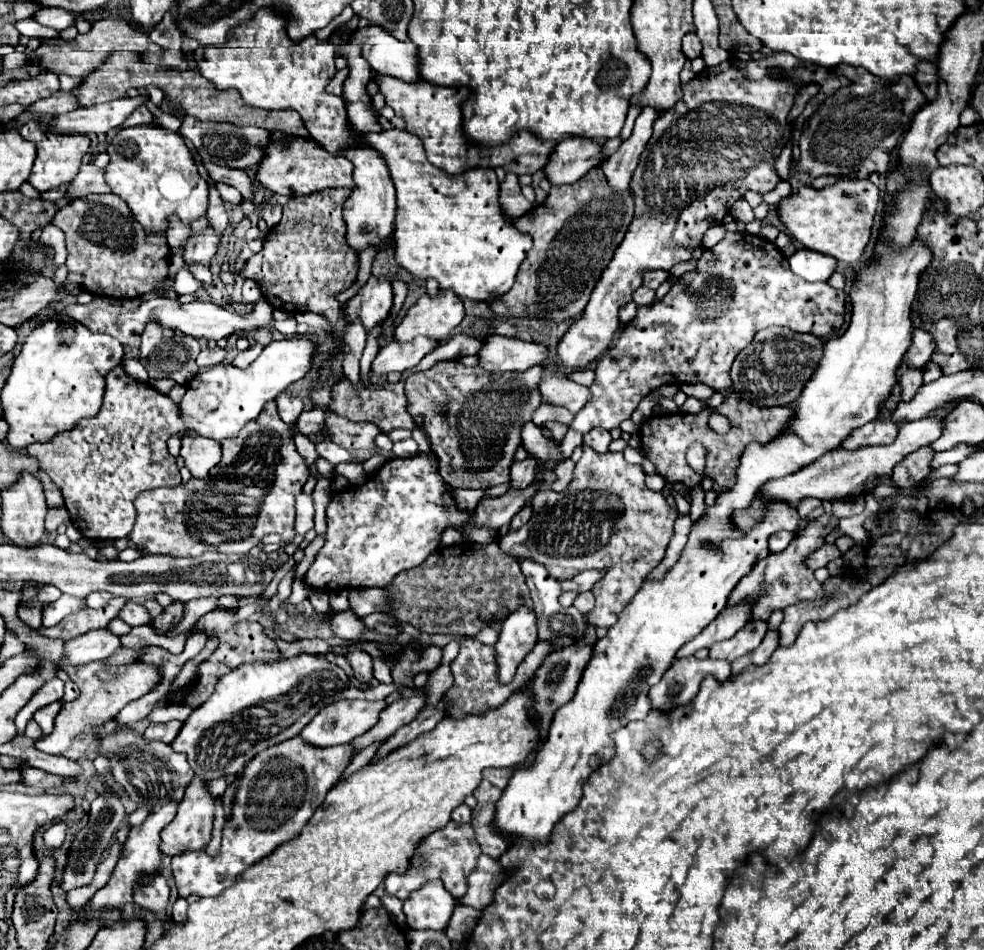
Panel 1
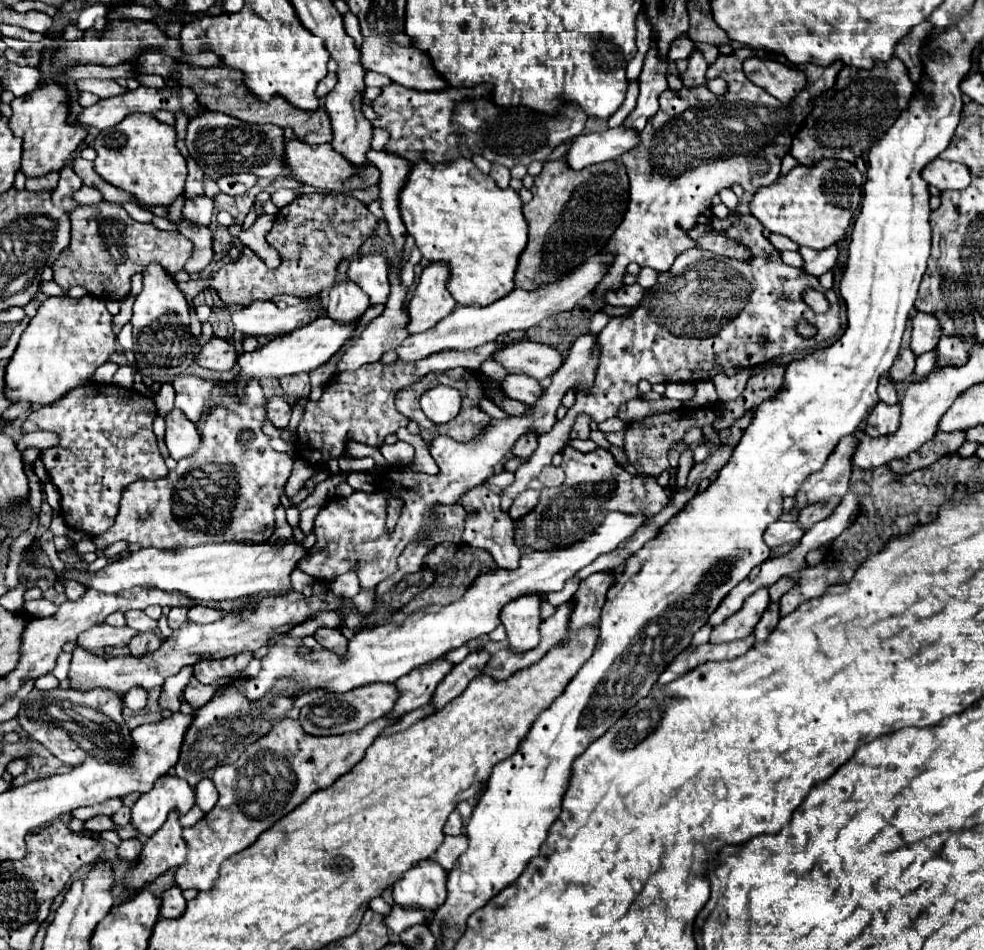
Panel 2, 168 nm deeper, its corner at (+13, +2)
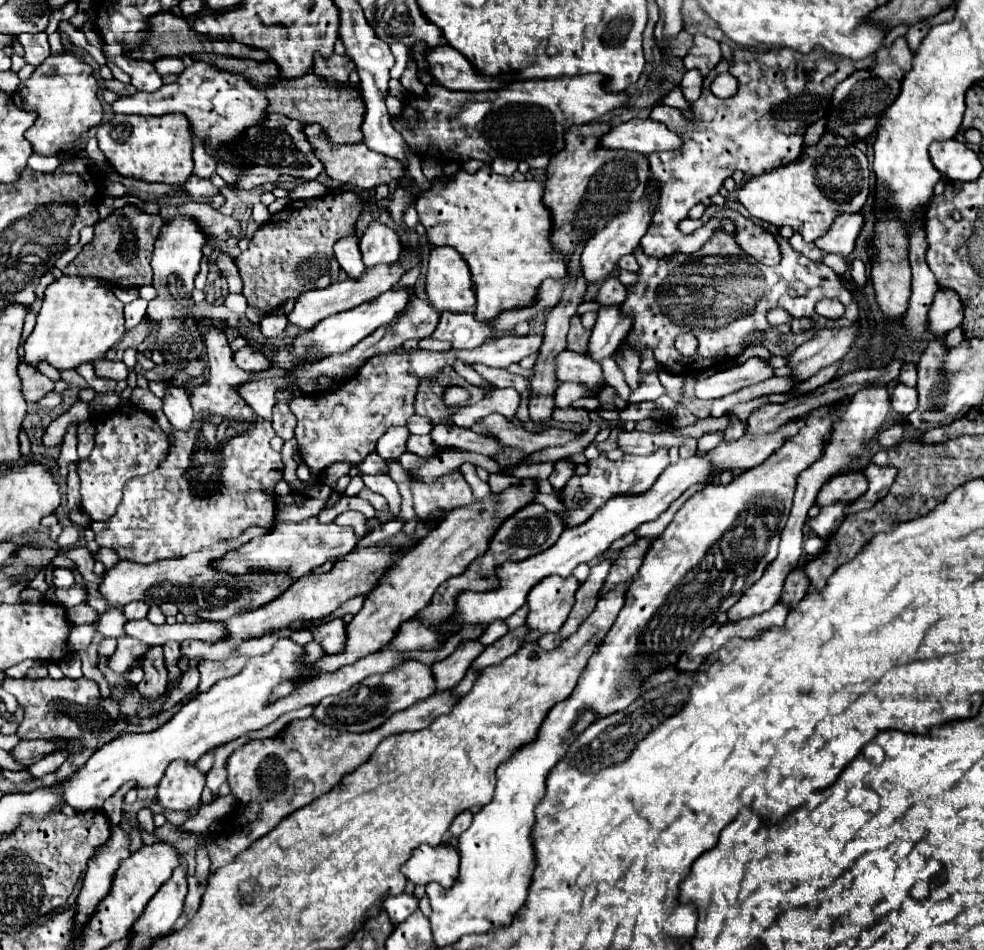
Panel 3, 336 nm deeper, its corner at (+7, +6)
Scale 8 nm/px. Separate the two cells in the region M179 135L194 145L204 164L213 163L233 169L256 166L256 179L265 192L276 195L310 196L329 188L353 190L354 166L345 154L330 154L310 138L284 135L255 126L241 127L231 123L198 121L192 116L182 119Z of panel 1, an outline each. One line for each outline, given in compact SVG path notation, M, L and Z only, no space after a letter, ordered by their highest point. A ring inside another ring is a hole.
M192 116L182 119L179 135L182 139L190 141L194 145L196 153L202 157L204 164L213 163L233 169L245 169L252 165L257 166L262 160L266 142L268 142L269 131L261 127L241 127L231 123L216 123L198 121Z
M278 131L269 132L262 160L257 163L256 179L265 192L276 195L310 196L329 188L349 188L353 190L354 166L345 154L330 154L310 138L284 135Z

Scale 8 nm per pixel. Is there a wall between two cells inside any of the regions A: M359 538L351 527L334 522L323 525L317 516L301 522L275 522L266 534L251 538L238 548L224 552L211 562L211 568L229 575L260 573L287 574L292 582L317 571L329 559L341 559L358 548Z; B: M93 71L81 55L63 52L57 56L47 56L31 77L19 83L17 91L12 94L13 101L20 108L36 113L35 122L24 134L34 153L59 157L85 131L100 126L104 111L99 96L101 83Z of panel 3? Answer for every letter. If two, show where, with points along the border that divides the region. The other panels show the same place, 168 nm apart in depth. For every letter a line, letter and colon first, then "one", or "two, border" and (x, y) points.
A: one
B: one

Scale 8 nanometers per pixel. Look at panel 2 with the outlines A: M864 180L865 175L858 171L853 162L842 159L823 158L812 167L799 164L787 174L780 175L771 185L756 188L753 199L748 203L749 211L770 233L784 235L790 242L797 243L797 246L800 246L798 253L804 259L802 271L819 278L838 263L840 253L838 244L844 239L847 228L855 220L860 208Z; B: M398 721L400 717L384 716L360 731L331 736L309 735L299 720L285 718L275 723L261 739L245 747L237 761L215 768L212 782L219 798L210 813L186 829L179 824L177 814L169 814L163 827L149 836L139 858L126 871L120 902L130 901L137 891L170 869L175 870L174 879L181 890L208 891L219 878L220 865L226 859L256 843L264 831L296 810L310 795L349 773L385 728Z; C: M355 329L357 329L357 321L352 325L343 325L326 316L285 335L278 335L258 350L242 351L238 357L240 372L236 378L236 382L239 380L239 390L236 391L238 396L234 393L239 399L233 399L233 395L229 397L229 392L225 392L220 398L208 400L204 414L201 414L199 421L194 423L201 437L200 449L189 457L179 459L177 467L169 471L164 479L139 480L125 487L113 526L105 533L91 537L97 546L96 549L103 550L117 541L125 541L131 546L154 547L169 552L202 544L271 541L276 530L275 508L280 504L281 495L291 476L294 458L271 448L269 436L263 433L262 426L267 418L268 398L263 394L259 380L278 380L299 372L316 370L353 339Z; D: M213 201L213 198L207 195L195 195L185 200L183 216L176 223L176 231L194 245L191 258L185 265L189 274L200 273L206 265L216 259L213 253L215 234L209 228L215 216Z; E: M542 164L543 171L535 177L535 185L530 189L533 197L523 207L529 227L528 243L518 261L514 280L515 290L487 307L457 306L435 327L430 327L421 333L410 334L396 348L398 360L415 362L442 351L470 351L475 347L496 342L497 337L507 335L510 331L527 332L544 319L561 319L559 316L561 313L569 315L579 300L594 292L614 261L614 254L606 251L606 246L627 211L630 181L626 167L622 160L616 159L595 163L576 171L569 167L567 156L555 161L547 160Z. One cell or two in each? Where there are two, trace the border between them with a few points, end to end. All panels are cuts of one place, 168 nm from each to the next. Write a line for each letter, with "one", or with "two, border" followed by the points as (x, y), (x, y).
A: two, border (837, 245), (832, 245), (825, 249), (811, 249), (804, 244), (800, 246)
B: two, border (183, 828), (181, 836), (187, 850), (185, 860), (175, 870)
C: two, border (258, 380), (255, 377), (251, 377), (244, 384), (242, 392), (238, 395)
D: two, border (181, 218), (185, 218), (194, 224), (208, 226)
E: two, border (605, 250), (599, 250), (553, 282), (544, 282), (531, 289), (516, 288)

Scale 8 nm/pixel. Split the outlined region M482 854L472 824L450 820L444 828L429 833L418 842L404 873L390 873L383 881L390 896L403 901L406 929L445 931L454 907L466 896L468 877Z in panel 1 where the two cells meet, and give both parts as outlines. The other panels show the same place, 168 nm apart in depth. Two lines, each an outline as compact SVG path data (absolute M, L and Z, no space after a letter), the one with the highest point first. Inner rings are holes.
M450 820L444 828L429 833L418 842L404 873L386 875L383 881L384 889L390 896L404 902L410 894L418 891L428 881L441 880L452 898L462 899L468 890L468 877L476 869L481 854L482 850L477 843L472 824L459 824Z
M441 880L428 881L403 902L406 929L445 931L459 900L452 898Z

